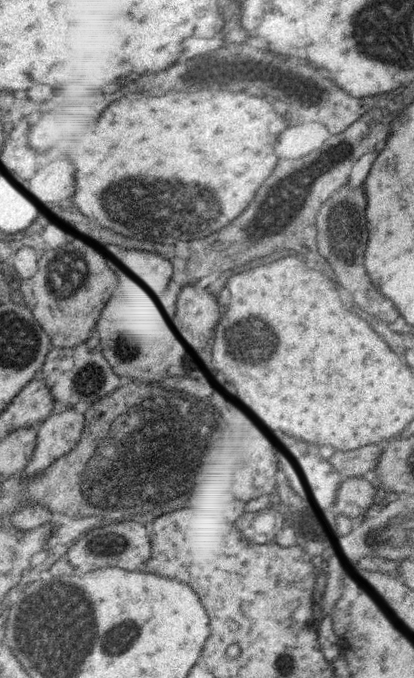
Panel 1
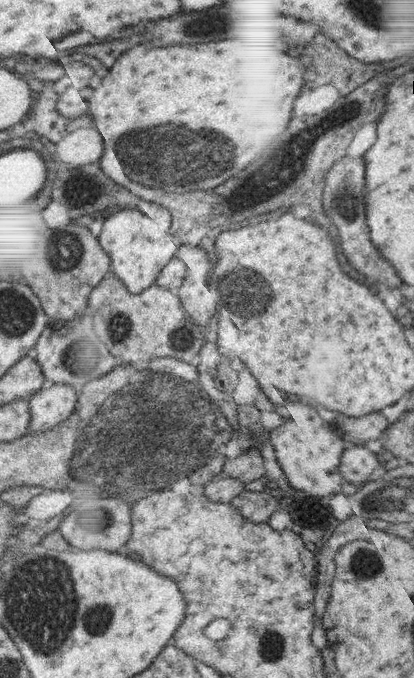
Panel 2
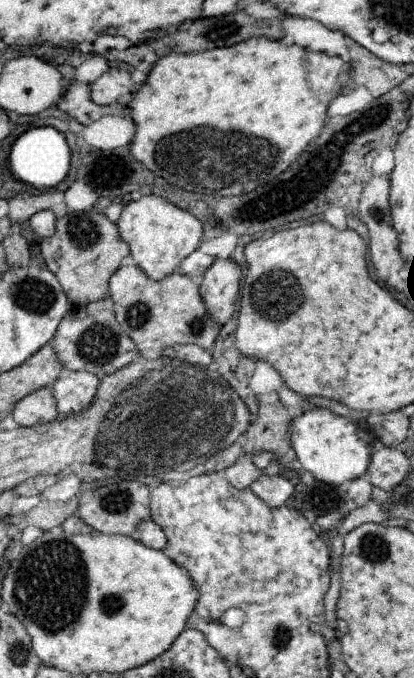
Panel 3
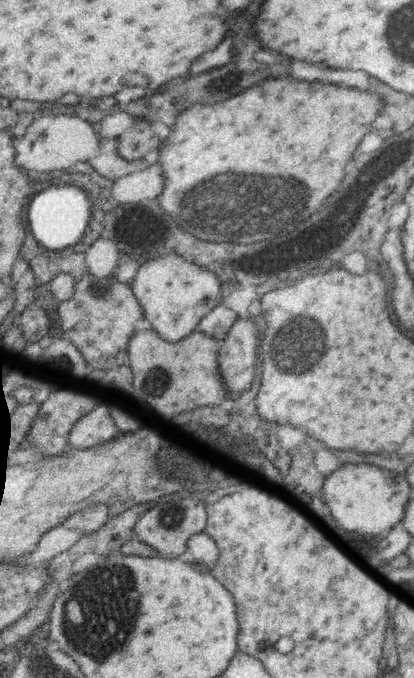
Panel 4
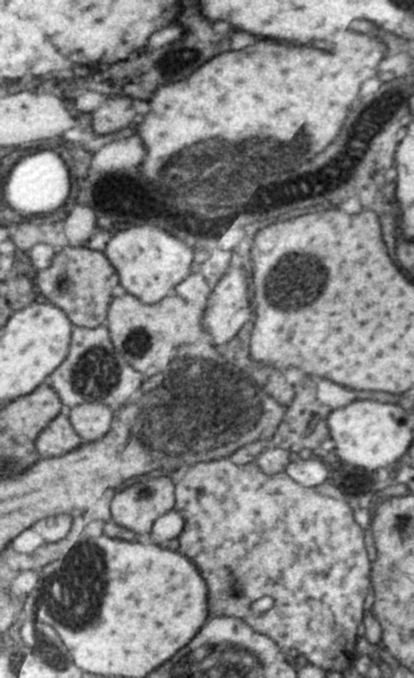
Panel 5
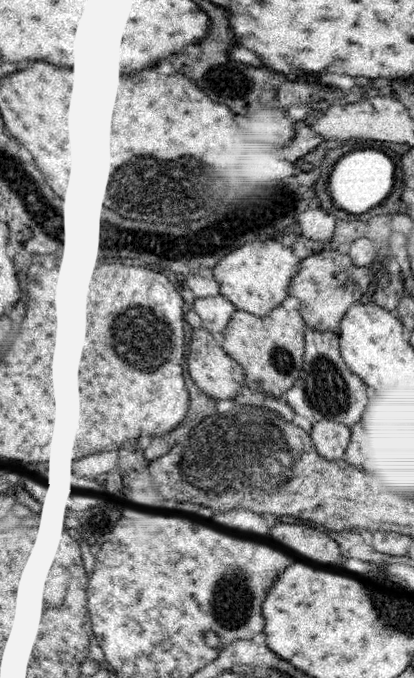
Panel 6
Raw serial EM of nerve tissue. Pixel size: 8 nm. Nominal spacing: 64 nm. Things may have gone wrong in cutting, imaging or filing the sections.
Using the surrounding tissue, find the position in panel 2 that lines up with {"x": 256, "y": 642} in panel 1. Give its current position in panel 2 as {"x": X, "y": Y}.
{"x": 243, "y": 620}

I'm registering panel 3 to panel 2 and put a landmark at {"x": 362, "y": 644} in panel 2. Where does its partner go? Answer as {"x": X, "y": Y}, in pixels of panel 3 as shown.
{"x": 365, "y": 633}

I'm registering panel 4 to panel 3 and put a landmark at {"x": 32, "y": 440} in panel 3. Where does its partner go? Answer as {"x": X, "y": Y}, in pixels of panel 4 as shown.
{"x": 80, "y": 463}

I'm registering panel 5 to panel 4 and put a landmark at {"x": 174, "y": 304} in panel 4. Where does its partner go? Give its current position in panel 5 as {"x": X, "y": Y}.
{"x": 146, "y": 269}

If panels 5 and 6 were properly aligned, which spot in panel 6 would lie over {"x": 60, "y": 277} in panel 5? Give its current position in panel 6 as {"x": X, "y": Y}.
{"x": 348, "y": 276}

